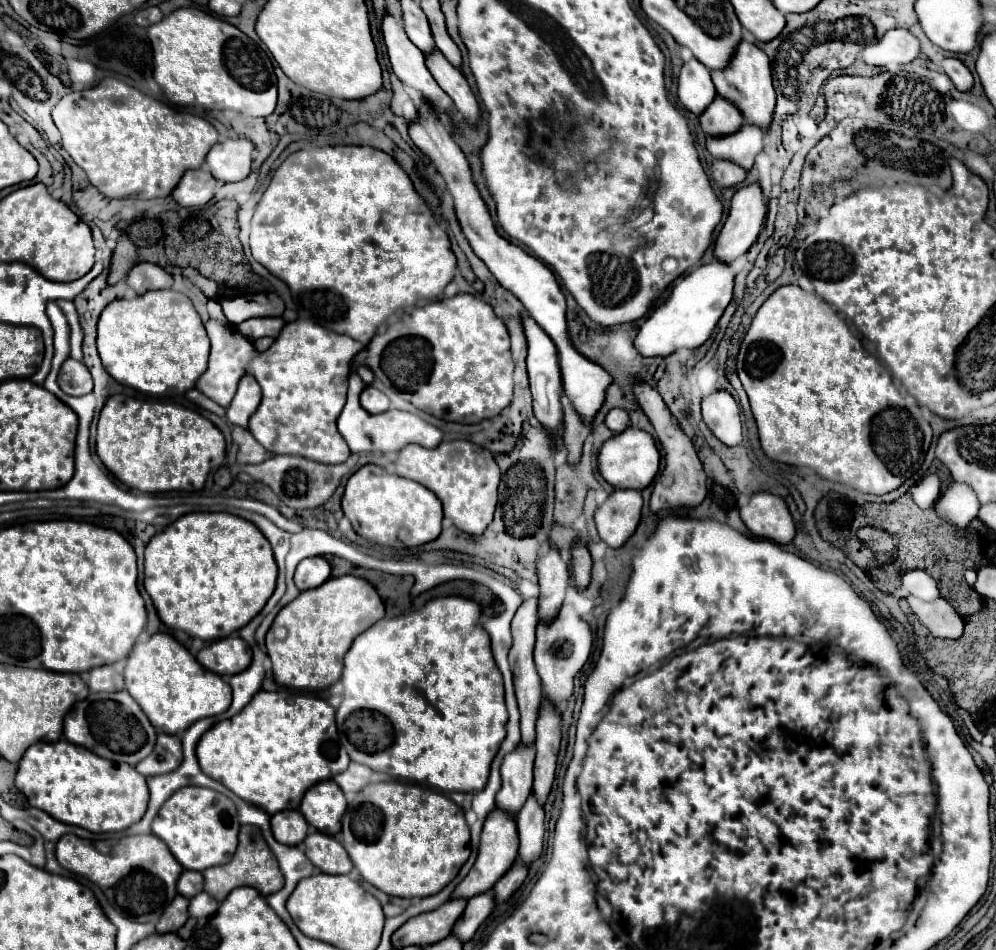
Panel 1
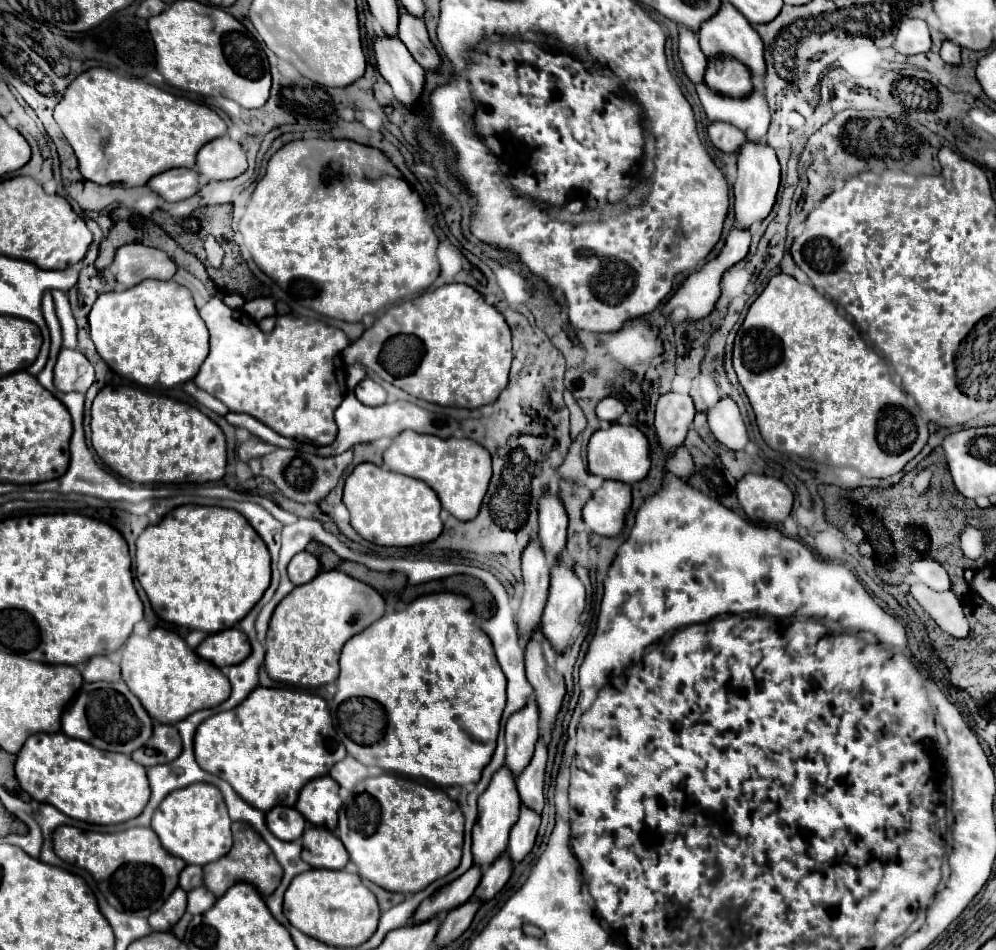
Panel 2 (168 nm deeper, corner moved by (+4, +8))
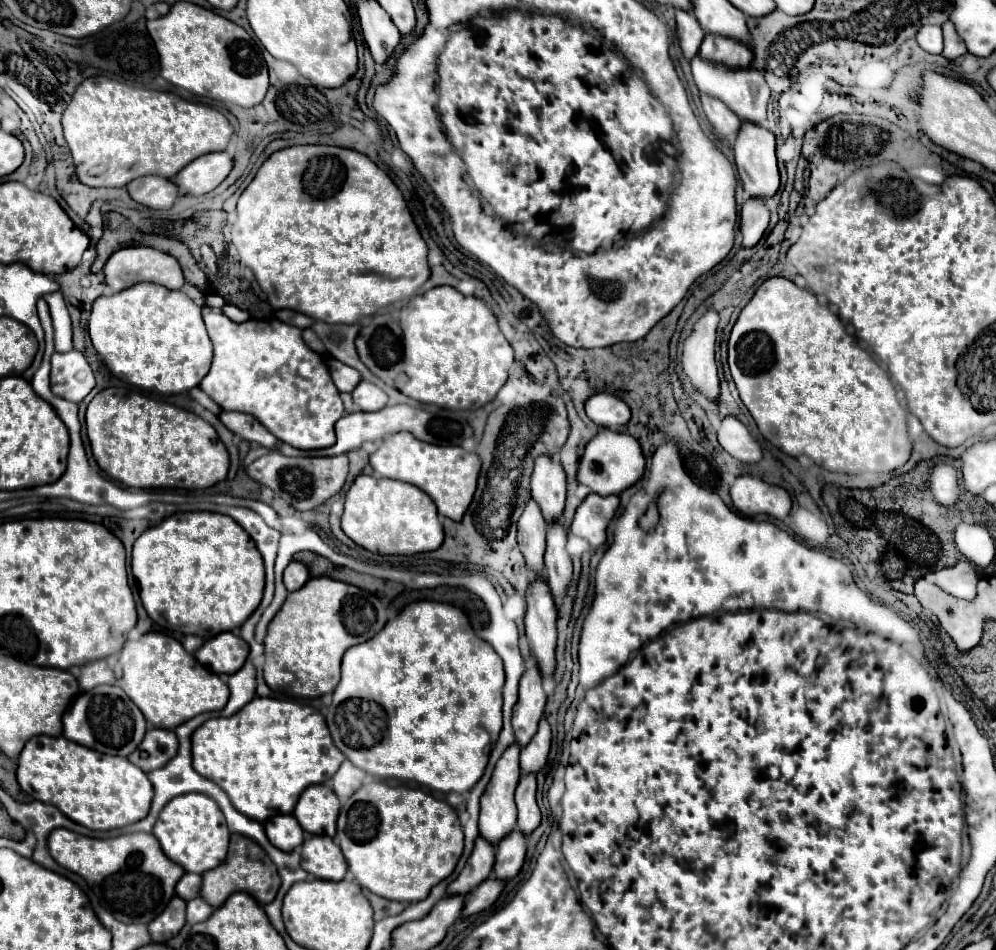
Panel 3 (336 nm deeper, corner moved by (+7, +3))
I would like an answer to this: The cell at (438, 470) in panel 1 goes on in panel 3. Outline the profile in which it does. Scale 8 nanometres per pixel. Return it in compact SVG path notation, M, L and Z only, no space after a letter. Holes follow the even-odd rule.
M395 433L389 435L383 445L371 455L373 477L376 479L399 479L411 483L425 491L433 503L437 505L439 513L459 521L467 511L469 503L473 501L473 493L477 489L477 477L481 469L481 459L475 453L465 451L463 447L451 445L433 445L415 439L411 433Z

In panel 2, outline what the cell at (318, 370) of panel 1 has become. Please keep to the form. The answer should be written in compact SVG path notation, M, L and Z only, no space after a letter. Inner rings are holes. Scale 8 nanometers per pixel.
M216 296L202 306L200 316L210 330L210 354L194 378L198 388L224 402L230 410L254 416L280 436L298 442L310 442L314 446L328 446L334 442L334 410L340 406L344 394L348 392L344 368L346 364L342 362L340 350L344 350L350 342L340 328L330 326L324 320L284 314L276 318L274 330L264 334L244 310L232 310L224 306Z

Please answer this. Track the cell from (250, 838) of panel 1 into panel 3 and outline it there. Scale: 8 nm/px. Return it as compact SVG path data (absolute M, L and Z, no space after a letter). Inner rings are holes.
M231 835L231 845L229 845L229 857L219 865L217 869L211 869L203 873L203 887L201 887L201 897L211 905L211 907L221 907L227 897L235 891L243 891L251 895L259 905L267 905L273 901L277 895L277 889L281 885L281 879L277 875L277 869L273 861L269 861L267 853L249 837L243 835Z

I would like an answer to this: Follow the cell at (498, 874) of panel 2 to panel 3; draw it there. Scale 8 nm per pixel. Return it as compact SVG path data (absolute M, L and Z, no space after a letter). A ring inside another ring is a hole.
M513 829L507 837L497 841L497 857L493 867L493 875L497 875L497 879L511 879L519 873L527 851L525 841L527 839L519 829Z

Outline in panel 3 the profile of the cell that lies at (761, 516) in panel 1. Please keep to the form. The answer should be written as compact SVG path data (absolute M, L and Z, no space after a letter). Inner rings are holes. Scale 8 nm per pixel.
M741 475L731 485L731 501L735 509L747 517L765 513L775 519L785 519L791 511L791 497L783 487L765 483L759 477Z

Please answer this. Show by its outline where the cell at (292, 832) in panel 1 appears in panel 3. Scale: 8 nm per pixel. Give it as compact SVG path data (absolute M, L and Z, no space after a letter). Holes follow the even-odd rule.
M275 815L263 825L269 841L273 841L277 849L285 849L289 853L295 851L303 841L303 829L297 825L297 819L293 815Z

